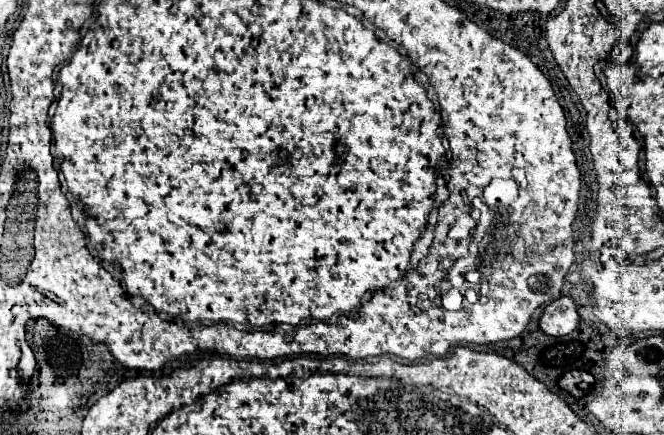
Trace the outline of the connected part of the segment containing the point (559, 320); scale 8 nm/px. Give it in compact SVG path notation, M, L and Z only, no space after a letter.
M560 297L544 309L544 315L540 317L540 331L550 337L562 337L574 331L578 327L578 321L580 315L574 301L570 297Z

